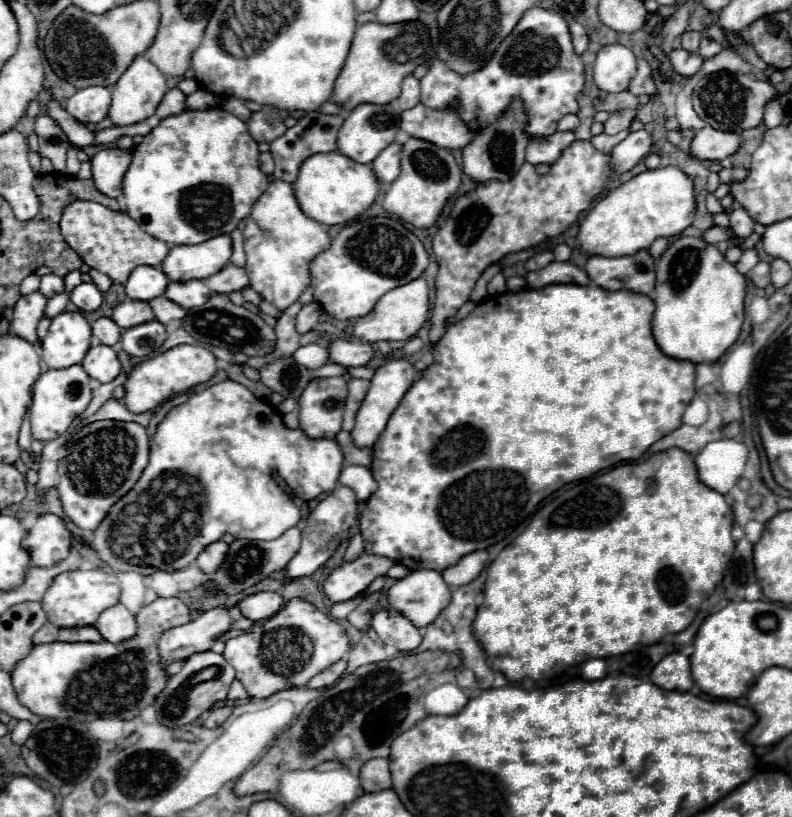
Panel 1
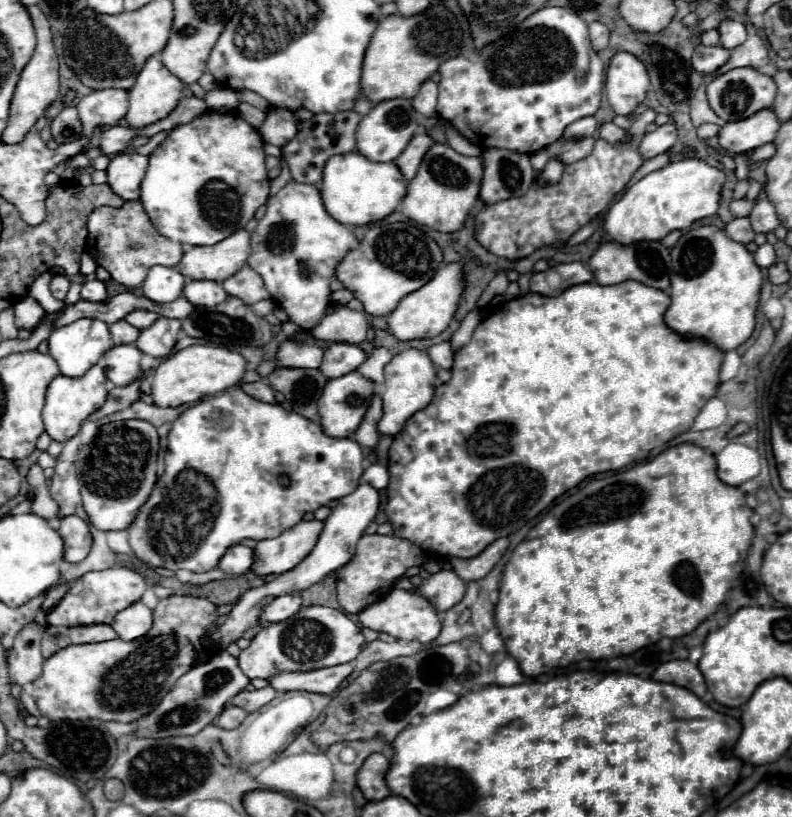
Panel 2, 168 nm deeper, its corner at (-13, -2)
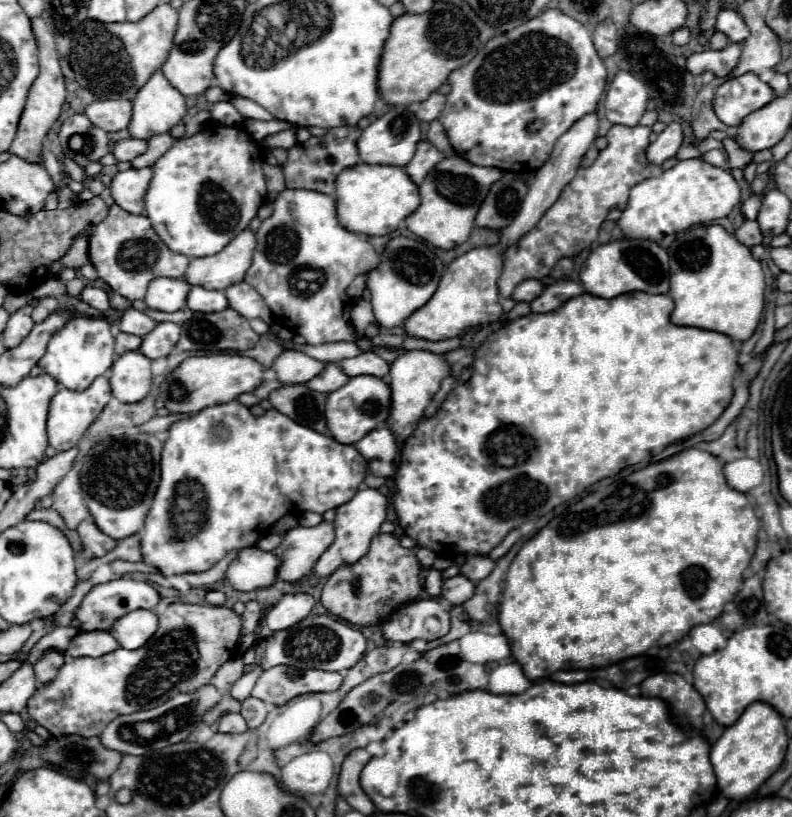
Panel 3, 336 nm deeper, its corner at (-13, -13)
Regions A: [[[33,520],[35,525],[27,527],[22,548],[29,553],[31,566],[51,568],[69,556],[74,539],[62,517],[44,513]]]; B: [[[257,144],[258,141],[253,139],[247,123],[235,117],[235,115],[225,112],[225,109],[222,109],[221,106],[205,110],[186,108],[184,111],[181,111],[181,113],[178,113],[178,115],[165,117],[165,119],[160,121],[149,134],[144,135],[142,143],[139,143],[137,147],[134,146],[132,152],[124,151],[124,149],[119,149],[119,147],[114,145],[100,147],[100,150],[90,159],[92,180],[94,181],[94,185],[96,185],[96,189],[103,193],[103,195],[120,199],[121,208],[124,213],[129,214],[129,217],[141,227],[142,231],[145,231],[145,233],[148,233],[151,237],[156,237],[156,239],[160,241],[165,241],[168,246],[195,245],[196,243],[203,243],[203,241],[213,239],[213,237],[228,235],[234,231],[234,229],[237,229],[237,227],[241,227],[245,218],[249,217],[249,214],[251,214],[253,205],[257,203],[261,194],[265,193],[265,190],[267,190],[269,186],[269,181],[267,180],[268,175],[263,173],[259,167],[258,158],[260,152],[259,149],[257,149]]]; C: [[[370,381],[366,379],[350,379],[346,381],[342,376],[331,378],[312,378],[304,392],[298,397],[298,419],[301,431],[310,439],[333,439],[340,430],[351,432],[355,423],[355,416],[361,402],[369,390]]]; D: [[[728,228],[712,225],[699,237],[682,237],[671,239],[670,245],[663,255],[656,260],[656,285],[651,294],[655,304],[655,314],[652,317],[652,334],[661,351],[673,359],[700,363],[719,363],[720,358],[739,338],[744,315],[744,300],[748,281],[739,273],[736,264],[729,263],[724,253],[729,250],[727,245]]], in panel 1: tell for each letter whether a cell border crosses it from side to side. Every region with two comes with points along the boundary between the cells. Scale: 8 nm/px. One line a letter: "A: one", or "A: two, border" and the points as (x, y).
A: one
B: two, border (132, 152), (131, 160), (122, 176), (120, 199)
C: two, border (347, 382), (347, 394), (341, 419), (342, 428)
D: two, border (702, 237), (712, 244), (723, 254)

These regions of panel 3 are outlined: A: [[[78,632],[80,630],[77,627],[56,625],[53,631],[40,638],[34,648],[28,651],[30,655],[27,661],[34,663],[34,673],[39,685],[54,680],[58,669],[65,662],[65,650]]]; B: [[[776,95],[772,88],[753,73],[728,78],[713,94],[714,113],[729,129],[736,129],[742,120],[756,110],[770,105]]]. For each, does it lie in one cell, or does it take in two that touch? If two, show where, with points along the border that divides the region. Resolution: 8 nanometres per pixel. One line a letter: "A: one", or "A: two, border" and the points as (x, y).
A: two, border (64, 653), (61, 650), (50, 648), (34, 663)
B: one

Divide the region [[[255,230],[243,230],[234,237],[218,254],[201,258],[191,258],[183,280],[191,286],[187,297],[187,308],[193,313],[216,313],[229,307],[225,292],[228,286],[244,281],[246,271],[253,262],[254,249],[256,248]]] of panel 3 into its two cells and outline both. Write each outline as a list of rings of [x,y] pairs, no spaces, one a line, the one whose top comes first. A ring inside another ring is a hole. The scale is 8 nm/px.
[[[243,230],[218,254],[191,258],[183,280],[190,286],[226,290],[228,286],[244,281],[246,271],[253,262],[256,245],[255,230]]]
[[[191,286],[187,308],[193,313],[216,313],[229,307],[224,291]]]

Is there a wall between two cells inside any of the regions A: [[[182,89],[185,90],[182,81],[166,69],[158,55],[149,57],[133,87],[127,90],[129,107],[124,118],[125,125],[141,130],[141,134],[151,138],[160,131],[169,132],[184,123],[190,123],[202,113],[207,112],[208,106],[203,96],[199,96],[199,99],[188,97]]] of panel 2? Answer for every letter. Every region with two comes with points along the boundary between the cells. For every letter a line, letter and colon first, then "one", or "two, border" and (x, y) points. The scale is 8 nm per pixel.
A: two, border (184, 93), (169, 113), (141, 130)

